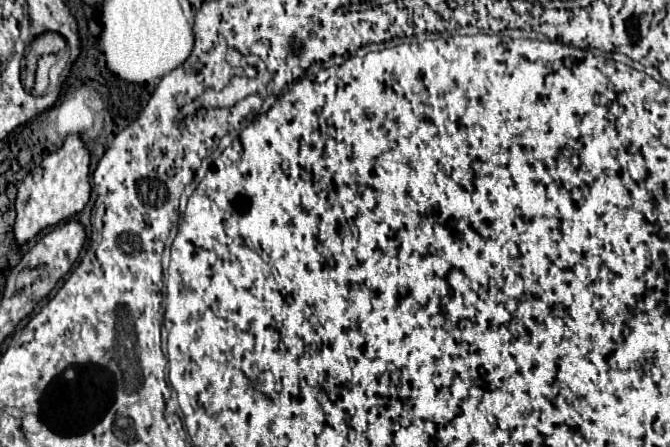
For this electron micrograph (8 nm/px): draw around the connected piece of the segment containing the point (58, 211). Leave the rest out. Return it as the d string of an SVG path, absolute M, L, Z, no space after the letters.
M70 135L64 145L50 153L40 165L36 165L28 177L20 183L16 193L16 221L14 221L14 241L18 245L36 237L42 229L52 227L76 213L80 213L88 199L90 199L90 183L88 183L88 169L90 169L90 153L84 147L78 135Z

